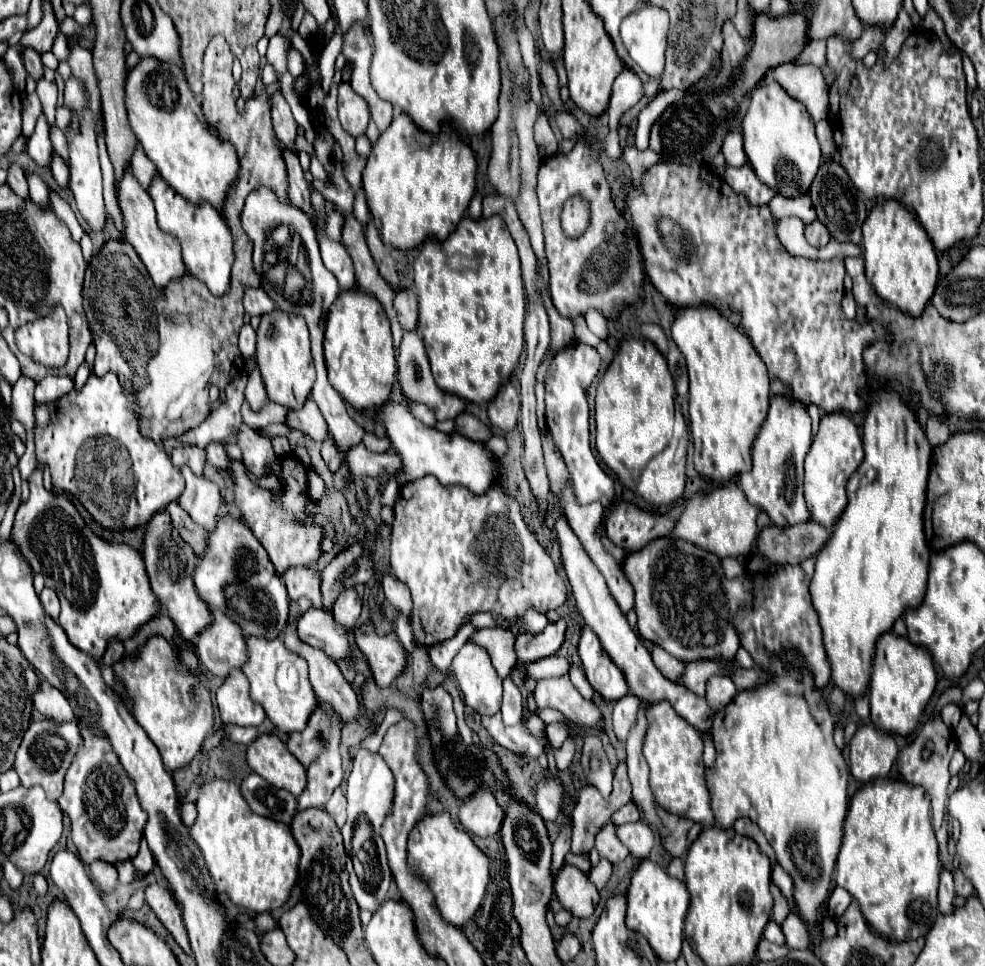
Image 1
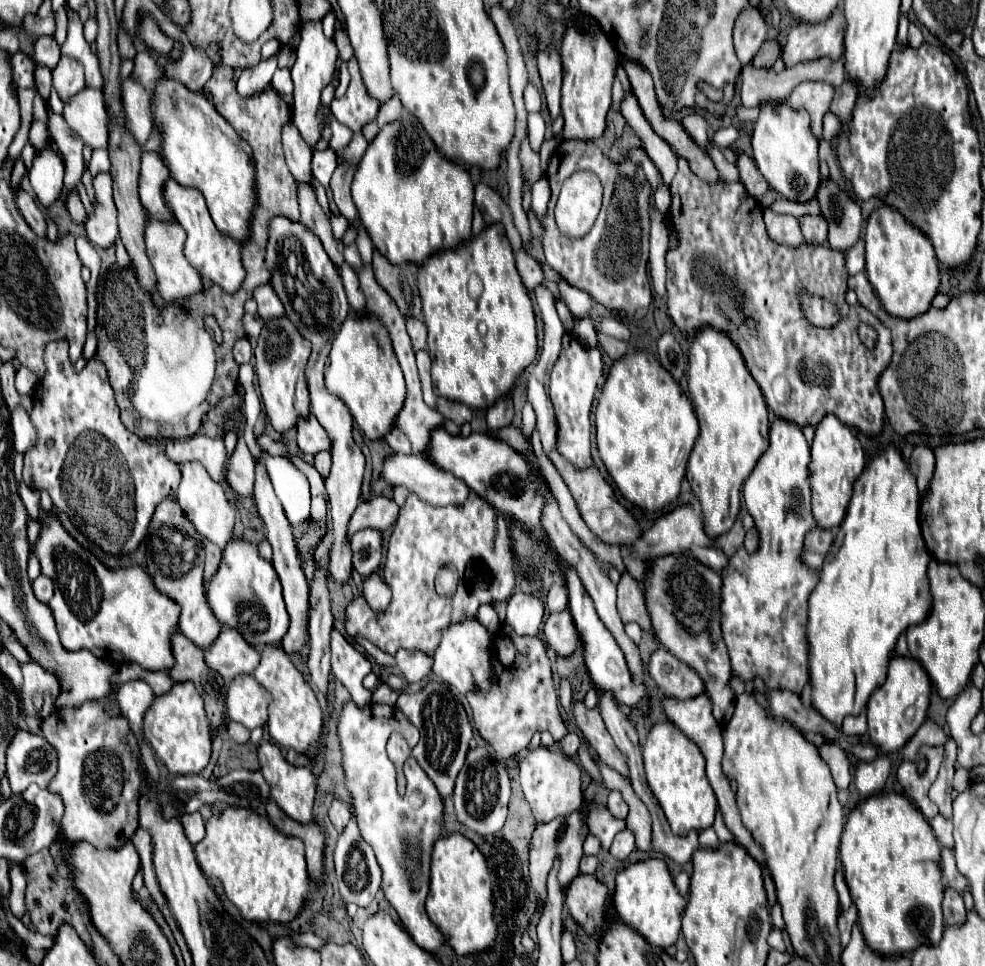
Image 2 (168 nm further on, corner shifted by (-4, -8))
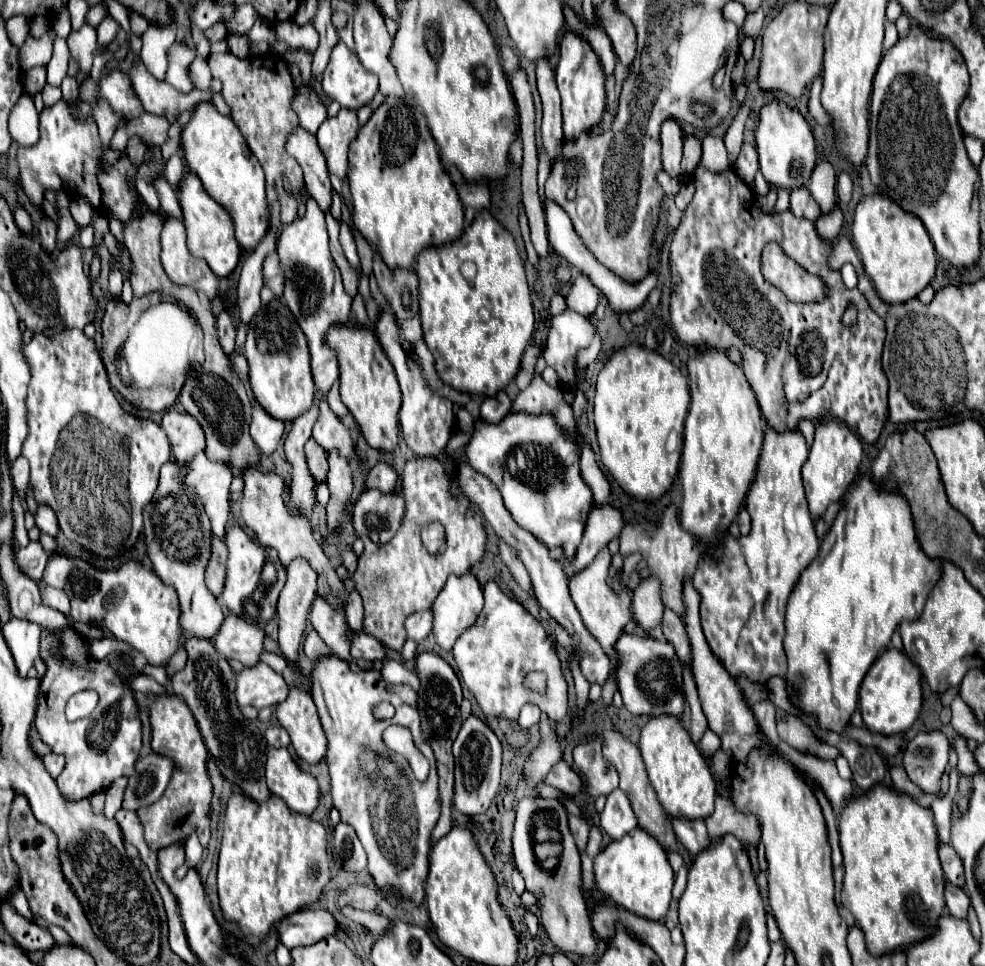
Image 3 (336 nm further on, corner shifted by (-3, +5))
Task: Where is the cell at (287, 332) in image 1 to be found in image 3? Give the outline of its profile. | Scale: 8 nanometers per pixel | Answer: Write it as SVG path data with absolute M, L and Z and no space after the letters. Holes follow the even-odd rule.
M274 299L262 305L254 319L248 323L248 335L244 343L244 355L248 359L248 385L260 407L280 421L292 421L306 413L312 405L314 379L310 373L310 351L306 335L292 317L290 309Z

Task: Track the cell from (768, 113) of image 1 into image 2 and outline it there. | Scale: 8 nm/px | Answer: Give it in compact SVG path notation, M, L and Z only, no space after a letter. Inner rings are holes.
M769 102L761 106L753 126L753 158L769 186L791 202L807 202L815 196L821 182L819 176L819 142L811 132L807 110L791 108L785 102Z

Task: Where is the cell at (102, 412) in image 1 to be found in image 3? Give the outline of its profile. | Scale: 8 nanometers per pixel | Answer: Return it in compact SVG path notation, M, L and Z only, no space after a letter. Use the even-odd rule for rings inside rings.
M64 329L52 337L38 333L30 339L30 343L26 343L24 355L30 367L26 397L28 437L22 445L22 457L26 457L30 463L28 489L32 489L38 503L50 505L54 509L60 529L70 541L82 545L96 557L112 559L134 547L142 533L144 505L156 491L160 467L172 459L168 437L164 429L152 419L138 419L122 409L110 389L94 339L86 337L84 331Z

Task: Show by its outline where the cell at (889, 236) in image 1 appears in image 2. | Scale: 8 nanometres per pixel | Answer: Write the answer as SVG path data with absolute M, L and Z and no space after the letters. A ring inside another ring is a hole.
M881 206L871 212L863 238L867 260L865 272L883 308L893 316L907 320L925 314L939 288L939 266L929 238L891 206Z

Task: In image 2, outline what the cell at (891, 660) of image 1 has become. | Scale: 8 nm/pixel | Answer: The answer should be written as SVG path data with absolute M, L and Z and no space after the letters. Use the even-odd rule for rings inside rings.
M893 656L889 662L889 672L887 680L871 694L867 702L867 720L869 720L869 736L875 746L879 746L883 752L895 752L903 748L917 728L925 722L927 708L929 708L929 696L931 696L931 680L921 662L915 658L905 658L905 656ZM915 706L917 714L913 722L905 720L907 708Z

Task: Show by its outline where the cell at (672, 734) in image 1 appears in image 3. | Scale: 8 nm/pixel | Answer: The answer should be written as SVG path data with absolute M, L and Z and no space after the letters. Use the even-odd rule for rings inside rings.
M664 715L650 719L642 727L638 747L642 751L646 773L656 791L656 797L670 817L684 817L694 821L694 819L704 819L708 817L708 813L712 813L716 797L714 775L708 767L706 757L688 737L688 731L680 725L676 717Z

